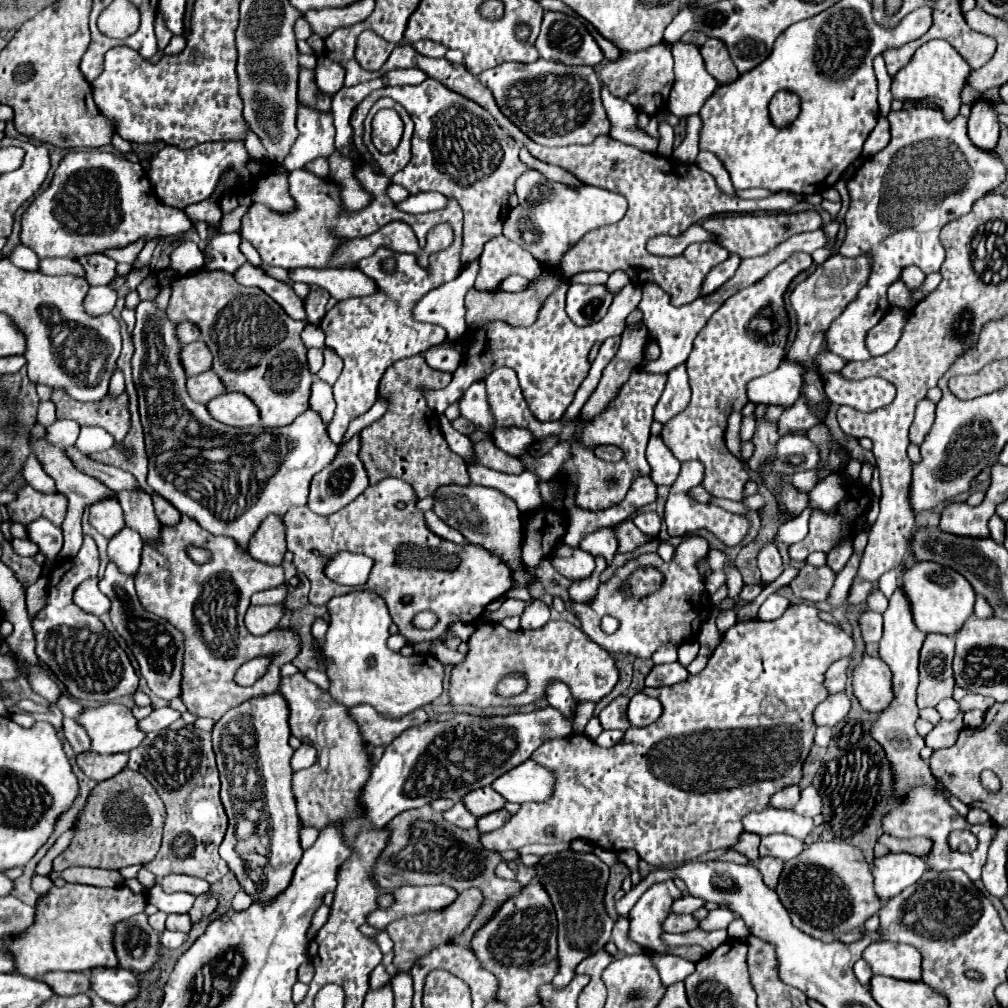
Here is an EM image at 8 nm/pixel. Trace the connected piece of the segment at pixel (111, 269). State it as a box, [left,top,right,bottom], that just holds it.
[80,254,116,286]

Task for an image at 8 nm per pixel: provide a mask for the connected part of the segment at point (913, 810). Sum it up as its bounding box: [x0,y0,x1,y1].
[882,788,998,882]

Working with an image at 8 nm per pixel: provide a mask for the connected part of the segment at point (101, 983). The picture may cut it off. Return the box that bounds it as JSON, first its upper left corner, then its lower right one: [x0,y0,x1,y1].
[90,968,138,1006]

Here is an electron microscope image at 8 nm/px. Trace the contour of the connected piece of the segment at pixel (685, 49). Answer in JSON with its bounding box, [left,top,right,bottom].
[668,42,718,118]

